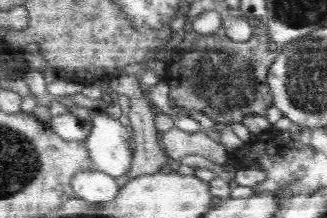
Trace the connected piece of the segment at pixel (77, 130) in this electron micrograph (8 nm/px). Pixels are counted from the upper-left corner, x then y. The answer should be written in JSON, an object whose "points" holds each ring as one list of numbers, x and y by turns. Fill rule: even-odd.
{"points":[[77,107,52,117,48,125,66,140,85,141,93,127,90,109]]}

